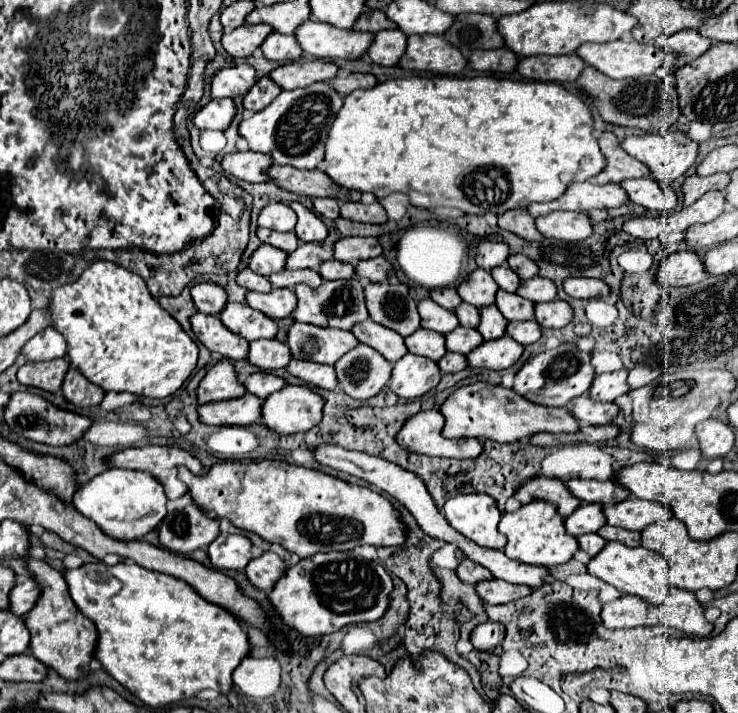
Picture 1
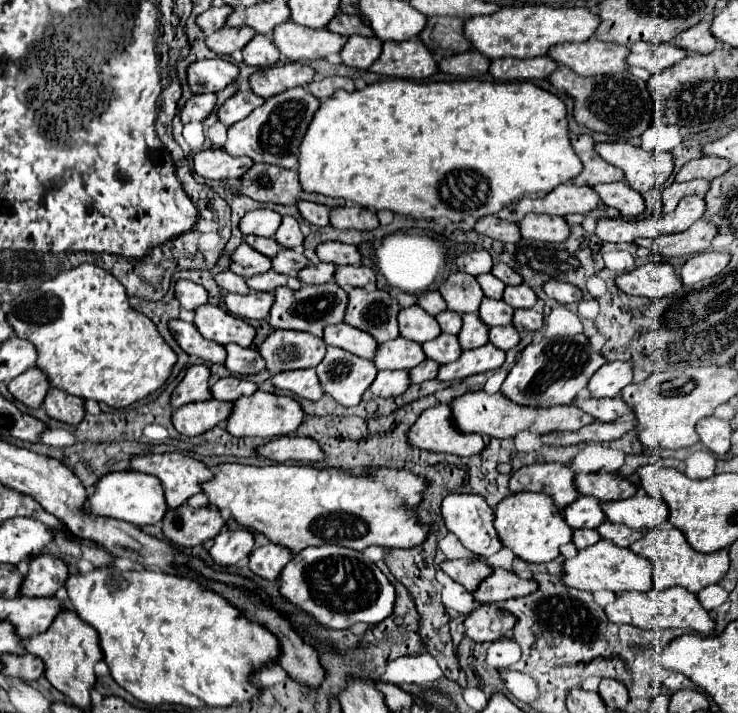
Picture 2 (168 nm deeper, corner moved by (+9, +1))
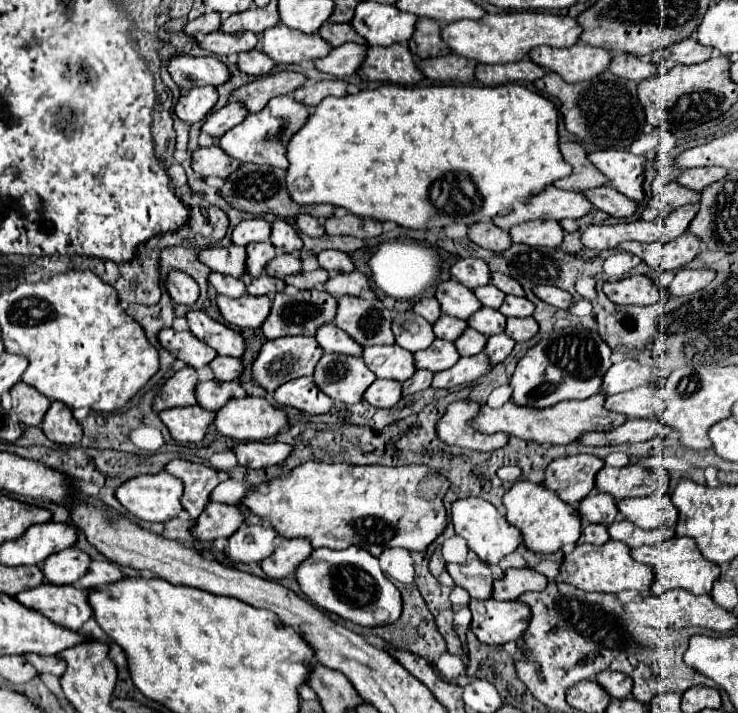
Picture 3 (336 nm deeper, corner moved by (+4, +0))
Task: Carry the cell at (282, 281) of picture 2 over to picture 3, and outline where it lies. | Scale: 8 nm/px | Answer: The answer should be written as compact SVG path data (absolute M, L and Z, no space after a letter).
M267 275L251 279L249 285L247 285L247 293L249 295L273 295L273 293L283 291L283 289L285 289L285 283L281 279L267 277Z

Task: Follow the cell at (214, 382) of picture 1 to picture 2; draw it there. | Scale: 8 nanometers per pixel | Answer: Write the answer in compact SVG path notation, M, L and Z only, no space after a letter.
M196 364L190 366L186 376L182 378L182 382L176 386L176 390L172 392L172 408L180 408L182 404L190 404L191 402L206 401L212 399L210 392L210 368L204 364Z

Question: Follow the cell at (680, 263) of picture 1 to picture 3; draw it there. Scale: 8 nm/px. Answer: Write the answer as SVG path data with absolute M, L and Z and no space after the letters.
M645 275L605 283L603 293L617 305L653 305L661 301L661 289Z

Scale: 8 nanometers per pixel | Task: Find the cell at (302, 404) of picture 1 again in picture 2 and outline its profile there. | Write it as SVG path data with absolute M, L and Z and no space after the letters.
M254 392L252 396L238 398L234 402L234 410L230 420L226 422L226 430L232 436L260 436L260 438L278 438L292 434L304 420L304 410L290 396L276 396L272 392Z

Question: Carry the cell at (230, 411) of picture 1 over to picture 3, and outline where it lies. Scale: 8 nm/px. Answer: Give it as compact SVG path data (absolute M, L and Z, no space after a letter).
M193 405L165 409L159 413L159 419L165 423L177 443L199 443L207 433L207 427L213 423L215 413Z

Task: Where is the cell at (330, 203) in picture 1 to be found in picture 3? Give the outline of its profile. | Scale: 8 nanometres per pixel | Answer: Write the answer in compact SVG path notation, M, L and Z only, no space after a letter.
M299 215L295 223L297 223L299 231L301 231L301 233L305 233L305 235L309 235L309 237L321 237L321 235L325 233L325 229L321 227L319 219L315 219L315 217L309 217L309 215Z

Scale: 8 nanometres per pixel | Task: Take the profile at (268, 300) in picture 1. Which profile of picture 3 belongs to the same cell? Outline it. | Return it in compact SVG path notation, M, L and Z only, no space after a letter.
M217 295L217 307L223 315L223 319L229 325L235 327L259 327L269 309L271 309L271 299L269 297L253 297L253 295L243 295L239 299L231 299L225 295Z

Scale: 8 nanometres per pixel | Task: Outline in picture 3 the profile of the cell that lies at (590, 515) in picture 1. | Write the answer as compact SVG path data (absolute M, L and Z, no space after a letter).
M591 493L579 503L579 515L589 523L611 525L617 517L617 503L607 493Z

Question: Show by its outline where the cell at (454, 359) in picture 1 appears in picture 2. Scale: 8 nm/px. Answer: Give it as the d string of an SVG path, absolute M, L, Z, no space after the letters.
M424 360L422 364L418 364L416 368L410 370L410 378L414 384L432 380L438 376L438 368L440 368L440 364L434 364L434 360Z

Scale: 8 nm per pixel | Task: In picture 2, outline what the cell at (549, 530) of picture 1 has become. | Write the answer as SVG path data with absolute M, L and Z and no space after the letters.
M522 492L522 494L506 496L498 504L494 528L502 544L508 550L512 550L516 558L522 558L524 562L532 562L532 564L554 560L560 554L558 548L572 540L572 528L564 522L562 512L552 504L550 496L542 492Z

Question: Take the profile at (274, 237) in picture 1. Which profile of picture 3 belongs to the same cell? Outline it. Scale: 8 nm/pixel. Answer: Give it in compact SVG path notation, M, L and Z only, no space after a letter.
M267 241L267 243L251 243L247 245L247 275L249 277L259 277L265 269L265 265L277 255L277 249Z

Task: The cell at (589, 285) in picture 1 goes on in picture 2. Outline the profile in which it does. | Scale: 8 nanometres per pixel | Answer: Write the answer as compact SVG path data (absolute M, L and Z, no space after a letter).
M550 280L544 284L544 292L558 300L560 304L570 304L570 302L580 302L582 300L582 290L574 284L568 282L558 282L558 280Z

